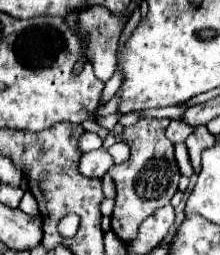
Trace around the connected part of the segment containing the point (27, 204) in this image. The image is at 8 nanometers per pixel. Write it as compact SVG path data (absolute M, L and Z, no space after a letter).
M26 190L22 200L20 200L20 210L24 210L26 214L30 216L38 216L38 204L36 204L36 198Z

